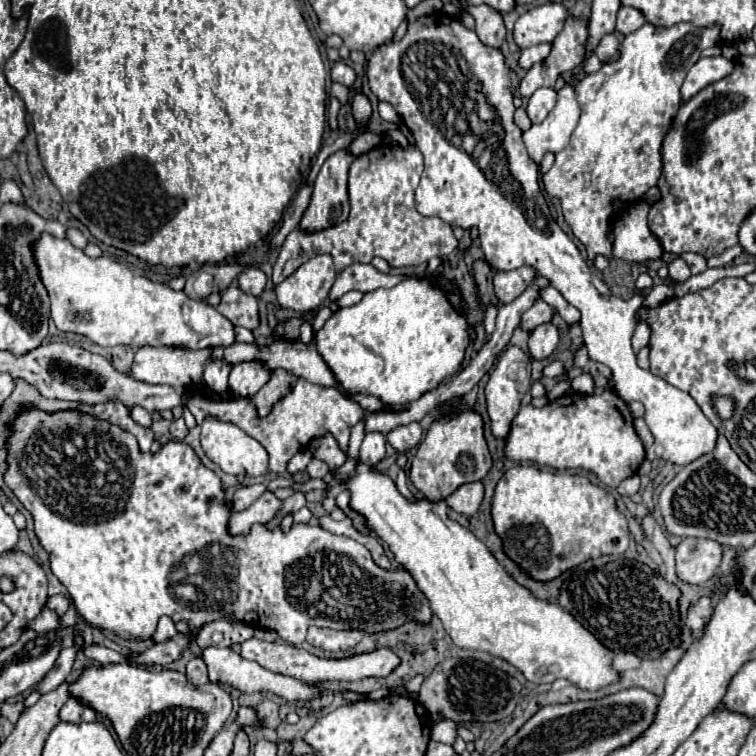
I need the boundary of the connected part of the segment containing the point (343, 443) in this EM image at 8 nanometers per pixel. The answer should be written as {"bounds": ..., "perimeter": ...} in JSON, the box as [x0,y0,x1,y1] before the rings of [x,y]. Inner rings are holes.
{"bounds":[191,380,365,474],"perimeter":[[[299,380],[297,386],[275,406],[265,418],[259,418],[255,404],[249,398],[229,398],[229,400],[207,400],[205,396],[199,394],[199,410],[191,410],[195,416],[197,424],[201,424],[207,416],[219,418],[223,422],[231,422],[239,426],[243,432],[253,436],[269,454],[269,470],[275,474],[283,474],[287,470],[287,462],[293,454],[299,450],[305,450],[313,438],[321,438],[323,434],[333,434],[335,440],[339,442],[341,450],[347,450],[349,444],[349,434],[351,428],[365,418],[365,410],[347,398],[341,390],[335,390],[335,386],[325,388],[325,386],[315,386],[307,380]]]}

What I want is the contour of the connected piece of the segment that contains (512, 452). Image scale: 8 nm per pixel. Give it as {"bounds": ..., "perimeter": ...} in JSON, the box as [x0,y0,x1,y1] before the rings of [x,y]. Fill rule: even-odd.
{"bounds":[505,388,645,488],"perimeter":[[[605,388],[595,396],[563,394],[543,408],[531,404],[521,406],[505,438],[505,456],[513,462],[535,460],[539,466],[551,466],[555,470],[583,468],[593,472],[605,486],[617,488],[621,480],[637,472],[645,458],[645,448],[635,434],[627,404],[615,390]]]}

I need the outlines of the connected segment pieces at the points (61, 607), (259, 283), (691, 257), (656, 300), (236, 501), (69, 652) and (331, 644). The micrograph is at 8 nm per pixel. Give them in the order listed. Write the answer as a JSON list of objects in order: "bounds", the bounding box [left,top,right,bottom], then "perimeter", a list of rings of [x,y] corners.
[{"bounds":[47,596,69,616],"perimeter":[[[49,596],[47,598],[47,608],[53,610],[55,614],[63,616],[67,612],[67,608],[69,608],[69,602],[67,602],[65,596]]]},{"bounds":[239,266,267,296],"perimeter":[[[249,266],[245,268],[241,274],[239,274],[239,288],[247,294],[253,294],[253,296],[259,296],[263,292],[267,284],[267,276],[261,268],[257,266]]]},{"bounds":[679,252,707,274],"perimeter":[[[687,252],[687,254],[681,254],[679,258],[683,258],[687,262],[687,266],[691,268],[693,274],[701,274],[707,270],[707,260],[701,256],[701,254],[695,254],[695,252]]]},{"bounds":[643,284,673,308],"perimeter":[[[657,284],[653,286],[649,292],[647,292],[647,300],[643,302],[643,306],[647,308],[653,308],[653,306],[659,306],[661,302],[669,300],[673,296],[673,288],[667,286],[667,284]]]},{"bounds":[233,484,267,510],"perimeter":[[[251,484],[251,486],[241,486],[235,494],[233,494],[233,510],[247,510],[263,492],[267,490],[265,484]]]},{"bounds":[39,646,79,694],"perimeter":[[[69,646],[69,648],[63,648],[61,650],[61,654],[59,654],[55,666],[53,666],[53,670],[39,684],[39,692],[41,694],[45,694],[45,692],[57,688],[61,682],[65,682],[67,674],[71,672],[71,666],[73,666],[73,660],[75,660],[77,652],[79,652],[77,646]]]},{"bounds":[307,628,365,652],"perimeter":[[[309,628],[307,642],[321,648],[321,650],[331,650],[331,652],[345,652],[351,650],[357,642],[361,642],[365,632],[337,632],[329,628]]]}]

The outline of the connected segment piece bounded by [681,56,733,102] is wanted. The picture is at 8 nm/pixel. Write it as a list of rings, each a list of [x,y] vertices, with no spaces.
[[[713,56],[713,58],[699,58],[693,68],[689,70],[683,86],[681,86],[681,96],[683,102],[687,102],[691,96],[695,96],[701,88],[709,86],[711,82],[717,82],[719,78],[725,78],[731,74],[733,62],[723,58],[723,56]]]

